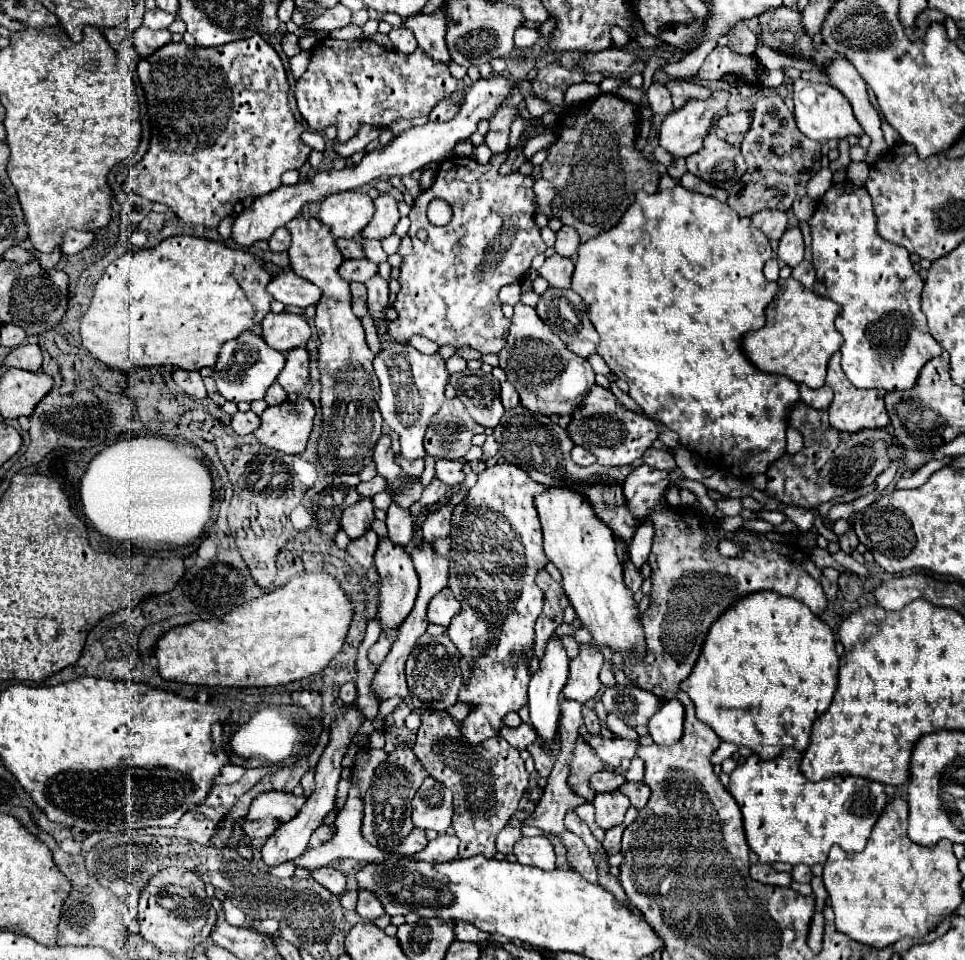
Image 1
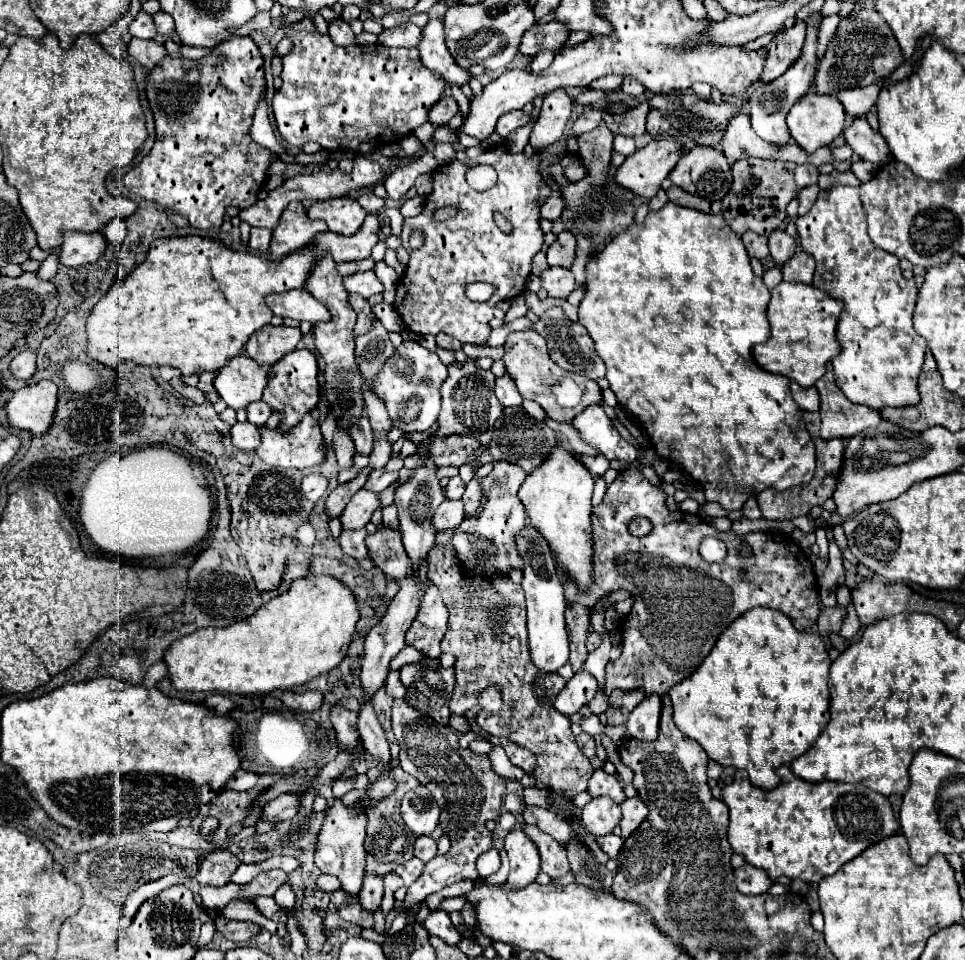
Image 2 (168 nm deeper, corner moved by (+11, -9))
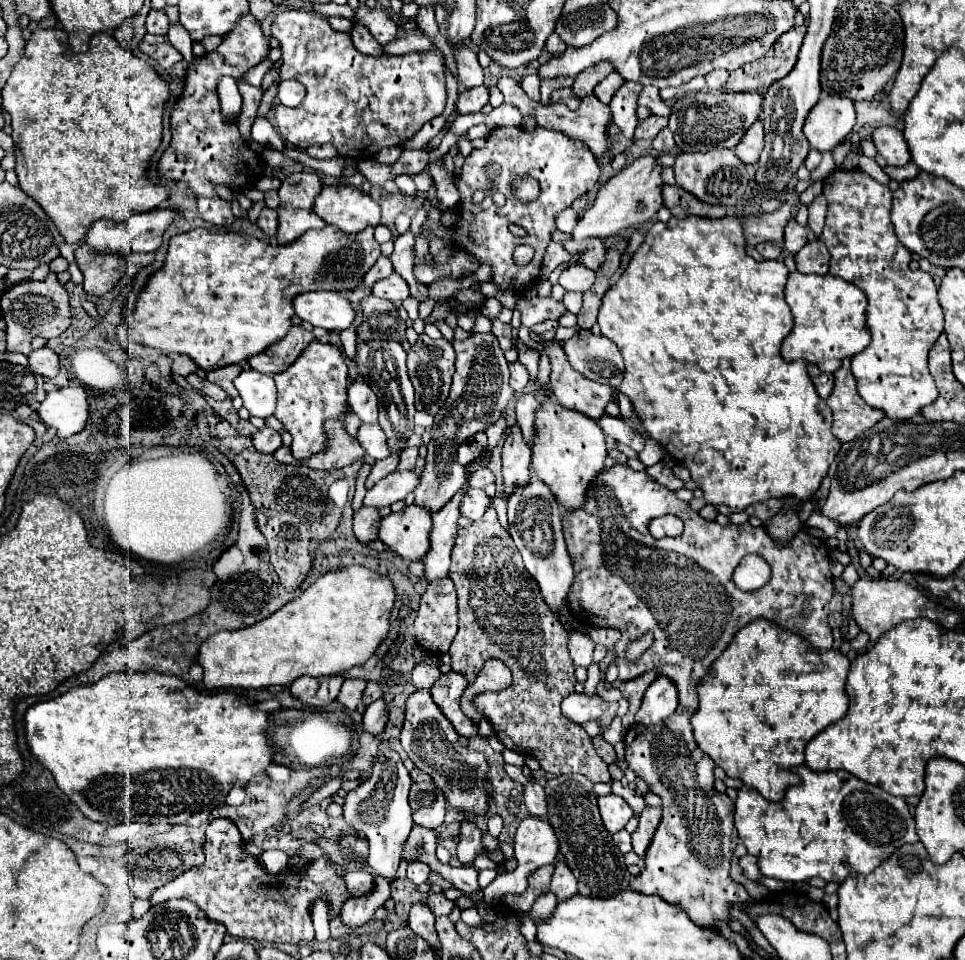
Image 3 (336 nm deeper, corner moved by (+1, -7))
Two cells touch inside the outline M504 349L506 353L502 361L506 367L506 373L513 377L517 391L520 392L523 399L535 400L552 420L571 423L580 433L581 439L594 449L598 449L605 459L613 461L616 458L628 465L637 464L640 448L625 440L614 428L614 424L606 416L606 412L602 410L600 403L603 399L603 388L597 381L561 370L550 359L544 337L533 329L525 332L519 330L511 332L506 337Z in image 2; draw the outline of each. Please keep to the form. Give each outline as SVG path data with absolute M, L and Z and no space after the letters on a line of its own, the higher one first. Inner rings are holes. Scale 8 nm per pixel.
M535 330L511 332L506 337L504 349L506 353L502 361L506 367L506 373L513 377L517 391L520 392L523 399L535 400L552 420L571 423L586 408L595 404L600 405L602 402L603 388L597 381L561 370L550 359L546 340Z
M601 405L589 406L571 424L581 439L598 449L605 459L613 461L616 458L628 465L637 464L640 448L620 435Z

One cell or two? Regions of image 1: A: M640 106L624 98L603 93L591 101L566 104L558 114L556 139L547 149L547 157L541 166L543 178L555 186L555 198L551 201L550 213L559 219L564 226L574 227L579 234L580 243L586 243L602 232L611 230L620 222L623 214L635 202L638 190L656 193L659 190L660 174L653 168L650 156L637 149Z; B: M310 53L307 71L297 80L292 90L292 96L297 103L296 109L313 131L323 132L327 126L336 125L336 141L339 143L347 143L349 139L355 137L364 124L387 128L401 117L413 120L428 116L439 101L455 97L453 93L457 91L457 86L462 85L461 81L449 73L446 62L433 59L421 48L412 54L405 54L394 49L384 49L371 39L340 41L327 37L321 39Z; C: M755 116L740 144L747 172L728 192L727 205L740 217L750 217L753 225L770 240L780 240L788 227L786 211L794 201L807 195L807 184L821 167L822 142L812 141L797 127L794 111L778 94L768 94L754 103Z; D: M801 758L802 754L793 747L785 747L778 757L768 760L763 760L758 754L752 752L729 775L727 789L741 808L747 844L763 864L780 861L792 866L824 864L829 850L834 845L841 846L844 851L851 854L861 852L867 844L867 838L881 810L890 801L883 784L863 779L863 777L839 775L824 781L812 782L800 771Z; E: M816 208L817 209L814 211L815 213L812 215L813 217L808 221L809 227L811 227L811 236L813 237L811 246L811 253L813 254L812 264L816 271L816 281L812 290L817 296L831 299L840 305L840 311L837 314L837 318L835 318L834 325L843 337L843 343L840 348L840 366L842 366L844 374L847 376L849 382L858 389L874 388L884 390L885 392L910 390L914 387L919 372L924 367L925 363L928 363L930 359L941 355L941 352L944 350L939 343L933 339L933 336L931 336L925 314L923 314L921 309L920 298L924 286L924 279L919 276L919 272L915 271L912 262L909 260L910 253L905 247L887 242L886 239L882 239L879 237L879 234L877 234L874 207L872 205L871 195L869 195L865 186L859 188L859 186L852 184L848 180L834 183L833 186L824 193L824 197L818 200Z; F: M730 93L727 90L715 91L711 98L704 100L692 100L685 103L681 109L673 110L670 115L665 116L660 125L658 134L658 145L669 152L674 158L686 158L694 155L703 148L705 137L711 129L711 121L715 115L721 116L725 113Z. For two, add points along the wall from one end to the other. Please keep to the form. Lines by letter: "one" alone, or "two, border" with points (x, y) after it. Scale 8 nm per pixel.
A: one
B: one
C: two, border (785, 212), (766, 207), (757, 210), (750, 217)
D: one
E: one
F: one

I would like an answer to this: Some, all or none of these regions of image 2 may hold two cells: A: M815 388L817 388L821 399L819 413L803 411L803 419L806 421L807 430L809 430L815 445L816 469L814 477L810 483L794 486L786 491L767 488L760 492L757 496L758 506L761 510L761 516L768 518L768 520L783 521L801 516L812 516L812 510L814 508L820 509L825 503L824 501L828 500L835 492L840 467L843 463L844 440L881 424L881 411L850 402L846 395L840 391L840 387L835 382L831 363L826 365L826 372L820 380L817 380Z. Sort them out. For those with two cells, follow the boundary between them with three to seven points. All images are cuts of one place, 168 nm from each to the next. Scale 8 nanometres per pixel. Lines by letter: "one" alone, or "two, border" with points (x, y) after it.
A: two, border (818, 414), (820, 420), (818, 434), (824, 439), (840, 437), (843, 440)

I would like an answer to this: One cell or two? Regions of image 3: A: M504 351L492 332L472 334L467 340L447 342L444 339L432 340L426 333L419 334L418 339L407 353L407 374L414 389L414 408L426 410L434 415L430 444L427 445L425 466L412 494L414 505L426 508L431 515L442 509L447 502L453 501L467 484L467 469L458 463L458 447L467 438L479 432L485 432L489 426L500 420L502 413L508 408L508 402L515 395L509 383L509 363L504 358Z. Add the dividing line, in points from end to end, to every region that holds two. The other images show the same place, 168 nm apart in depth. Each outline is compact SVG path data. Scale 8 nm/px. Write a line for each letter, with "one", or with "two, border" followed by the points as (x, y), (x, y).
A: two, border (452, 343), (454, 370), (449, 392), (444, 404), (434, 415)

